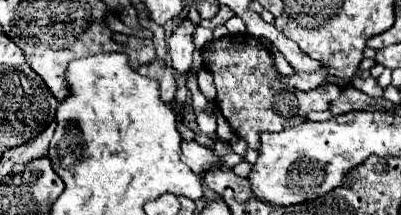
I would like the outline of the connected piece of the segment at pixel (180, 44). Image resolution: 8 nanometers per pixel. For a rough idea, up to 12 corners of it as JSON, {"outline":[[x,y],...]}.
{"outline":[[188,19],[168,39],[170,67],[186,75],[192,67],[192,33]]}

